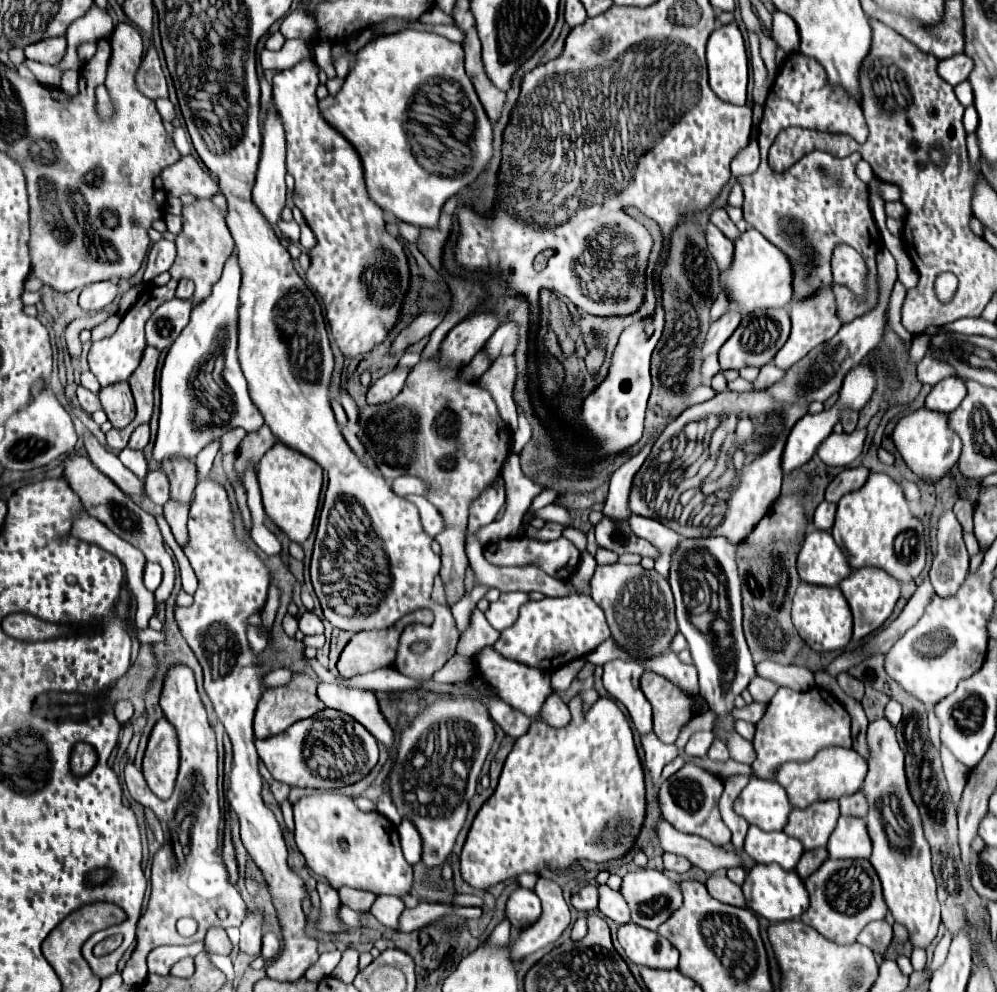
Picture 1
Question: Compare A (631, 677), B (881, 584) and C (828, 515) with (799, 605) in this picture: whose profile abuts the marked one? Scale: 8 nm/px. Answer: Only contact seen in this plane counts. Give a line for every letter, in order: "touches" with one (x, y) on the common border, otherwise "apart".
A: apart
B: touches (850, 611)
C: apart

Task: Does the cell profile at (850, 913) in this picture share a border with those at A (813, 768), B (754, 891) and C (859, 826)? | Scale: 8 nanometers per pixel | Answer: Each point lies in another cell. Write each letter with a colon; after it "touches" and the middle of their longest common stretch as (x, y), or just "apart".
A: apart
B: touches (808, 898)
C: touches (848, 858)

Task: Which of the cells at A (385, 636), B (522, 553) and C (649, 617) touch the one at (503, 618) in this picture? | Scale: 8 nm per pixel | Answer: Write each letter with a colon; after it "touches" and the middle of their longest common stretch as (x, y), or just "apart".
A: apart
B: apart
C: apart

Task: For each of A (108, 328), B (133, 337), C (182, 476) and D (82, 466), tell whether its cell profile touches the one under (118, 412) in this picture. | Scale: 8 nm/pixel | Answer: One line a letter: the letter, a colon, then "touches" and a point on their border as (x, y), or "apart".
A: apart
B: touches (114, 383)
C: apart
D: apart

